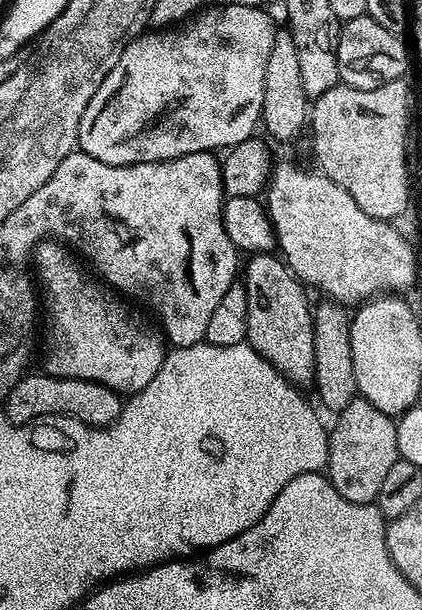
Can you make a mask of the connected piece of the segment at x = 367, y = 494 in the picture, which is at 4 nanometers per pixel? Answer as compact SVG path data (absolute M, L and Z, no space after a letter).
M356 397L342 411L337 412L334 423L334 431L329 432L330 460L324 468L330 484L344 497L353 503L374 503L380 493L380 485L384 485L384 477L388 477L392 465L399 461L398 446L396 445L395 420L385 415L376 405L372 405L367 399Z

